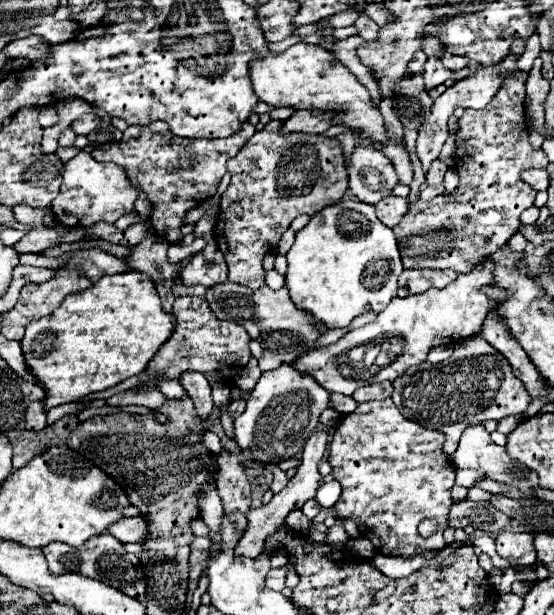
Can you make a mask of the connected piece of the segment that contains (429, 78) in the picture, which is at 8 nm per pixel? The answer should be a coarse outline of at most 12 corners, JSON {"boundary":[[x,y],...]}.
{"boundary":[[438,55],[428,58],[422,73],[425,89],[443,84],[451,71]]}

